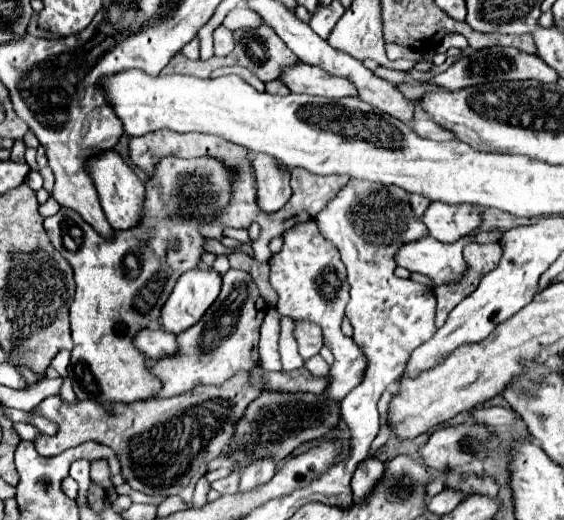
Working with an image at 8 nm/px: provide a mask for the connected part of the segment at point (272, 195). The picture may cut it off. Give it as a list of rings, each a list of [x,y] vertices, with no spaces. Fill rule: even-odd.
[[[257,154],[253,158],[253,170],[257,182],[259,208],[267,214],[279,210],[291,198],[289,170],[267,154]]]

